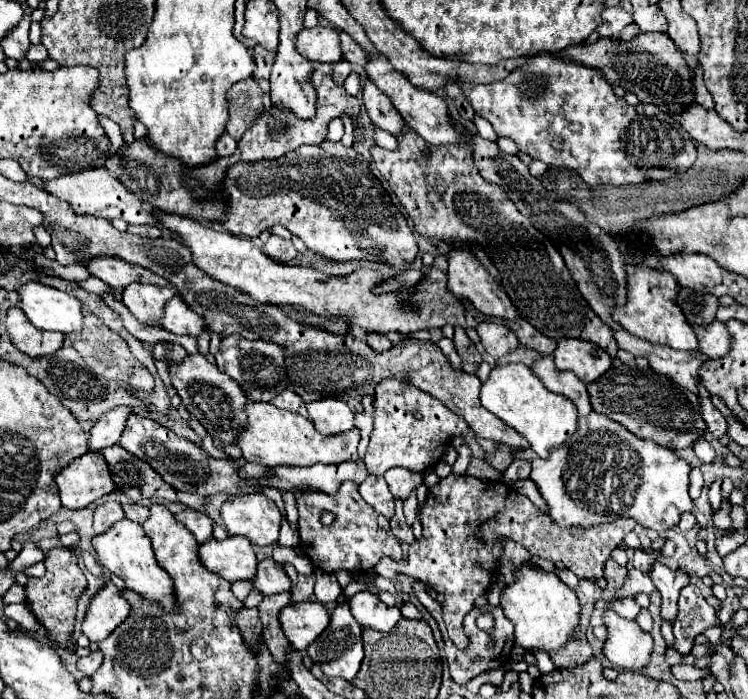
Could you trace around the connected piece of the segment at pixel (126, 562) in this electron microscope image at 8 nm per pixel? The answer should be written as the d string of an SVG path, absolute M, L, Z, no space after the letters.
M121 520L121 522L113 524L107 532L93 536L93 548L97 552L99 564L103 568L107 568L111 574L117 574L119 578L123 578L127 588L143 594L147 600L159 602L161 606L175 608L173 582L169 576L165 576L165 570L159 570L157 560L153 558L151 542L139 524L135 524L131 520Z

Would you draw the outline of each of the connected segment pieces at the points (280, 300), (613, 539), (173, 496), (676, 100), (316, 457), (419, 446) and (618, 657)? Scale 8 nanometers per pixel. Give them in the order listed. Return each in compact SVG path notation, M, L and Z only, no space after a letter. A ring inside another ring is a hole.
M155 212L157 220L163 228L173 232L175 236L181 236L185 244L193 252L193 262L201 266L209 276L217 278L223 284L229 284L245 294L249 294L253 300L263 304L273 304L281 308L293 308L309 314L319 314L325 318L343 318L349 328L361 328L363 332L401 332L411 334L417 330L431 330L435 326L461 326L461 328L475 328L479 322L493 320L485 314L481 314L469 300L457 298L447 288L445 272L439 268L431 268L421 282L413 290L413 302L417 304L419 312L405 312L401 304L395 298L395 292L385 294L373 294L375 286L383 282L381 272L361 266L357 272L351 272L347 276L327 276L317 278L311 274L311 268L303 266L287 266L271 260L265 252L261 252L249 238L237 238L229 232L217 232L213 228L205 228L199 222L193 222L191 218L173 218L173 214L161 214Z
M449 474L447 478L439 480L439 484L431 486L427 492L427 498L419 510L419 520L423 526L423 536L409 546L407 562L396 562L389 557L384 557L375 566L375 572L385 578L393 578L395 572L409 574L409 576L429 584L435 592L441 592L445 596L443 620L445 620L449 638L459 648L467 646L467 636L463 631L462 620L465 618L465 614L473 608L475 598L483 596L491 588L489 576L495 572L495 568L499 568L499 562L503 556L503 540L513 540L517 544L523 544L529 550L529 554L539 556L543 560L563 562L579 578L597 580L597 578L603 578L605 562L611 558L611 552L619 546L623 536L635 528L635 522L629 518L619 518L615 522L589 526L589 528L563 528L563 526L555 524L549 518L549 514L541 512L527 496L517 494L511 486L493 482L493 488L491 488L485 480L479 480L479 478L473 478L467 474L463 474L463 476Z
M117 444L101 450L101 454L109 462L113 482L133 502L141 502L149 498L163 498L169 502L179 502L177 490L171 484L167 484L157 472L153 472L153 468L145 460L129 454Z
M639 32L629 42L617 38L599 38L595 44L569 46L567 50L559 52L559 56L571 58L591 68L601 68L607 82L631 90L641 102L661 106L671 116L685 112L695 102L695 86L691 80L691 70L687 66L687 60L667 34Z
M249 402L247 414L249 414L249 422L245 426L245 432L239 436L237 444L241 446L243 456L249 462L257 462L273 468L273 466L313 466L317 462L339 464L347 460L351 462L359 460L357 456L357 444L361 440L359 428L351 428L349 432L335 436L323 436L321 432L317 432L317 428L309 418L261 402Z
M387 378L381 382L381 386L375 388L373 408L375 428L371 432L363 462L369 474L375 476L383 476L393 466L403 466L411 472L433 468L443 460L451 438L471 432L469 424L461 416L449 412L449 408L437 402L437 398L425 394L417 386L411 386L409 382L401 382L399 378ZM417 412L421 414L421 418L415 418Z
M615 612L605 614L605 626L609 636L603 646L603 654L613 662L617 670L643 670L651 662L653 638L643 632L637 622L621 618Z

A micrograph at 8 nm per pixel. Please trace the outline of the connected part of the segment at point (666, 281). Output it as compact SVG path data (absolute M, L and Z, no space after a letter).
M635 266L635 272L629 274L629 294L627 304L623 308L617 308L613 314L613 320L621 324L629 334L643 338L653 344L665 344L673 350L697 350L699 340L693 334L691 324L687 322L685 314L681 312L677 304L677 280L673 274L649 266Z

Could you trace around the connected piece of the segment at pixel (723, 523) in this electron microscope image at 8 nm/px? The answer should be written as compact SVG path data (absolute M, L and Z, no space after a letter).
M729 498L721 502L721 508L713 514L713 526L719 530L729 530L731 528L731 502Z

